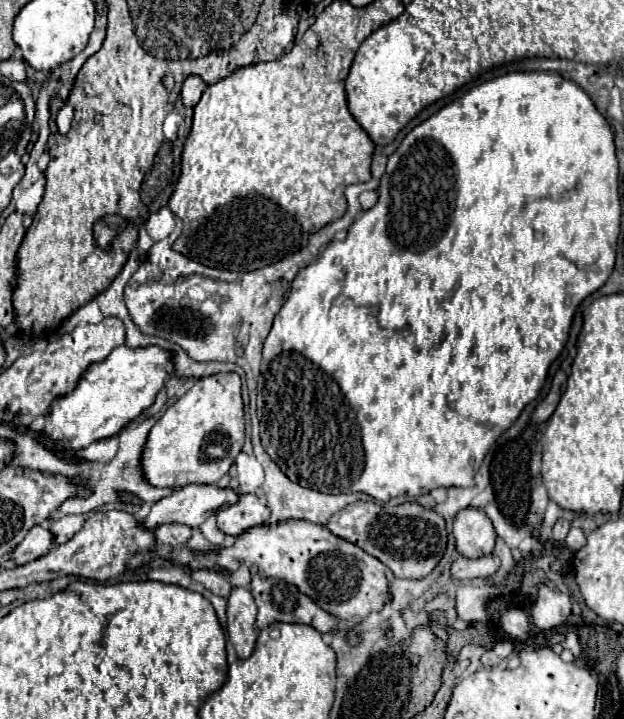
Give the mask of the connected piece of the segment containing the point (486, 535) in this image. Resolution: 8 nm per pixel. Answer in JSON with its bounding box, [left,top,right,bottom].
[454,508,496,558]

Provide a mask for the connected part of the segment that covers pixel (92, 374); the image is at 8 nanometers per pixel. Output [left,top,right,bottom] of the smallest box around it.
[44,346,174,450]

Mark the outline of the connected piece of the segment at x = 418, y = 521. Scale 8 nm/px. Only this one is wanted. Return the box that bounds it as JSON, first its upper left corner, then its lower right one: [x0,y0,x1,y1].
[328,502,448,580]

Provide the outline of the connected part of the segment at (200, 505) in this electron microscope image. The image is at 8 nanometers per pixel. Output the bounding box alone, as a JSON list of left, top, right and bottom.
[144,484,240,528]

